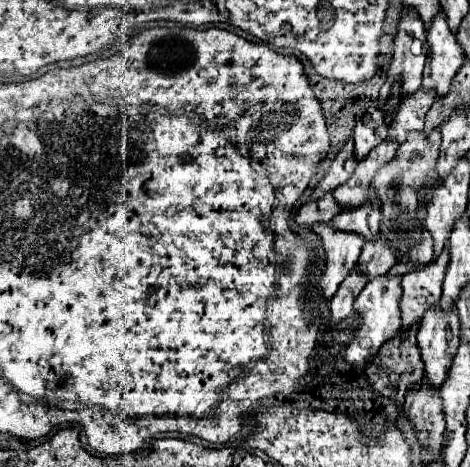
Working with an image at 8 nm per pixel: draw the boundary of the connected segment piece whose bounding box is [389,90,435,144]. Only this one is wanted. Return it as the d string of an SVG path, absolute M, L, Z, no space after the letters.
M423 90L413 94L413 98L405 98L405 102L401 102L401 106L399 106L399 112L393 120L393 126L389 128L391 142L403 144L409 130L423 132L425 114L433 102L435 102L433 94L425 94Z

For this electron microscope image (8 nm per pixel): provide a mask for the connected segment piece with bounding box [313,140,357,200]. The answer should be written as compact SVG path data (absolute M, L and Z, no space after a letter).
M349 140L343 150L337 154L337 158L331 162L331 168L323 182L313 190L313 200L321 200L325 194L333 192L337 186L345 184L355 170L355 158L353 158L353 140Z

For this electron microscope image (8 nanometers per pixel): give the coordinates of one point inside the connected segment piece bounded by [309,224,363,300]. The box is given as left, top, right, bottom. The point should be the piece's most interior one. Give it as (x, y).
(342, 251)

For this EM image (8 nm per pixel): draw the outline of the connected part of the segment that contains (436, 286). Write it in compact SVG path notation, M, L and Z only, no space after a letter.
M449 250L431 262L403 276L403 296L401 296L401 330L409 330L419 324L429 308L435 308L443 290L443 276L449 262Z

